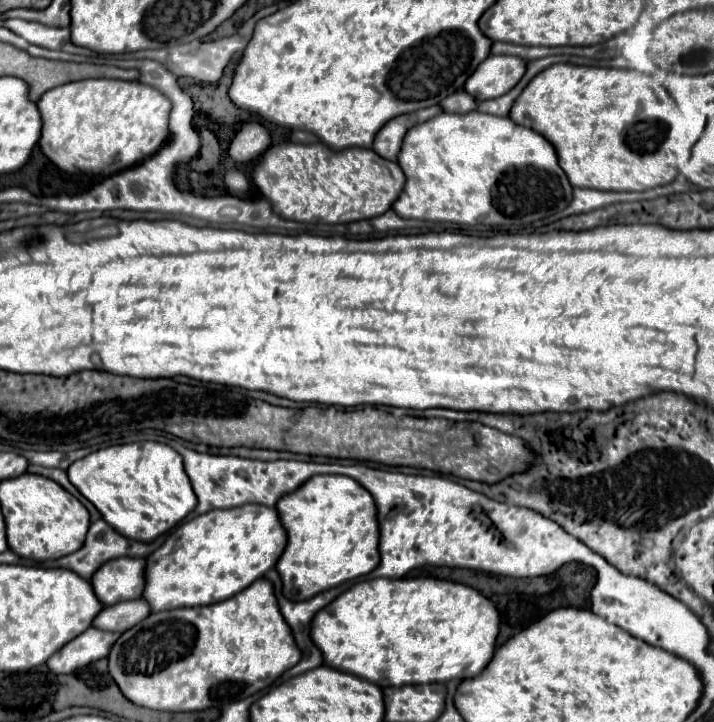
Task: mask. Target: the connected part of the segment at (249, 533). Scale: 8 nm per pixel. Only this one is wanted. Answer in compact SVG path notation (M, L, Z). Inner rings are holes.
M243 504L229 510L211 510L193 520L181 524L173 536L169 536L159 550L147 556L145 568L145 592L143 598L151 604L153 612L185 608L185 606L207 606L235 596L245 590L251 582L261 578L267 570L275 568L279 556L287 544L287 532L279 520L275 508L263 504Z

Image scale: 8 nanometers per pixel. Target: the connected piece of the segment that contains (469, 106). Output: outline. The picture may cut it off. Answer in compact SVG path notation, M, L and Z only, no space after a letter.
M463 90L447 96L447 100L441 100L441 108L445 112L471 112L477 108L477 102Z

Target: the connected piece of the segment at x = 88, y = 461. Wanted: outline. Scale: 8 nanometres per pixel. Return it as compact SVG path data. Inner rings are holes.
M131 442L101 448L73 462L67 474L71 484L101 512L105 522L119 534L139 542L153 542L175 528L197 506L181 454L160 442Z

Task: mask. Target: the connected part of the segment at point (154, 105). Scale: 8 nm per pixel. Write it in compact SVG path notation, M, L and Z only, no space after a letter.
M89 78L57 86L37 102L43 130L39 146L63 172L111 176L153 156L168 140L171 100L159 90L127 80Z

